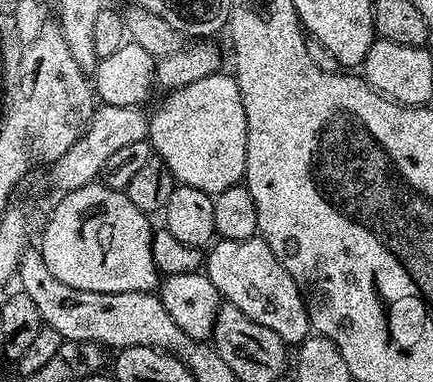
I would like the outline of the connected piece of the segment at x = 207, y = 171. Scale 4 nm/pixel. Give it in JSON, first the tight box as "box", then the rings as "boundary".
{"box":[148,72,246,196],"boundary":[[[221,72],[206,76],[206,80],[194,80],[180,90],[173,90],[160,102],[156,111],[151,111],[148,119],[148,137],[155,157],[161,158],[170,168],[173,178],[181,186],[198,188],[213,196],[221,194],[226,188],[237,185],[243,179],[246,168],[246,112],[244,98],[235,77]]]}

